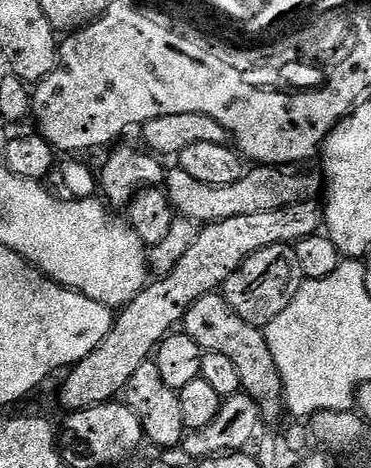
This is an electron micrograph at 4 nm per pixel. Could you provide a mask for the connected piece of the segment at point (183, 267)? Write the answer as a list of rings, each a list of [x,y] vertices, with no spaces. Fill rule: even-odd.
[[[317,202],[300,205],[284,205],[284,209],[272,209],[269,213],[247,213],[244,217],[228,217],[224,221],[205,224],[199,230],[196,241],[172,273],[163,279],[147,282],[146,288],[131,303],[117,312],[112,329],[104,341],[88,357],[74,364],[58,399],[67,412],[79,411],[92,405],[117,400],[125,392],[132,373],[140,369],[157,351],[162,340],[185,320],[188,309],[200,301],[200,297],[213,295],[225,288],[228,277],[260,249],[288,243],[297,245],[304,237],[319,234],[324,227],[324,211]]]

